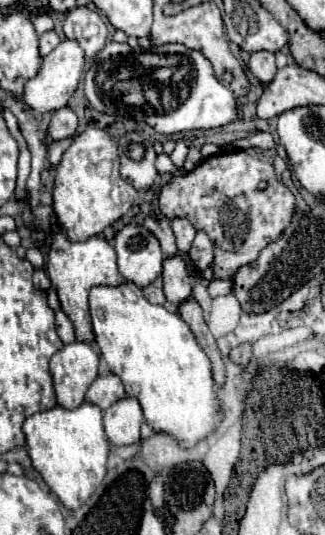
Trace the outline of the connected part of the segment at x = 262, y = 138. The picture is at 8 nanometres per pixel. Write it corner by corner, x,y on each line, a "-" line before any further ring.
261,131
248,138
238,139
229,146
237,149
259,147
262,150
270,150
275,148
275,141
269,132

